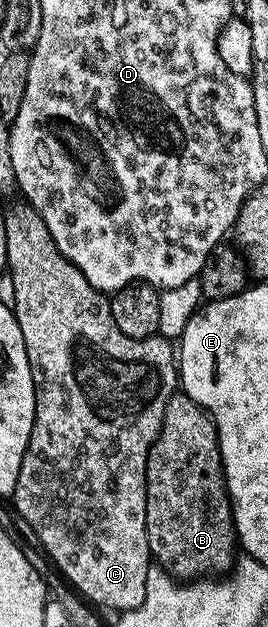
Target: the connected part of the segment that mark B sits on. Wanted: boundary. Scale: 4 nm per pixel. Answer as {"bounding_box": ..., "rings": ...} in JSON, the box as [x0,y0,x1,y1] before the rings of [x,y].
{"bounding_box":[145,391,239,583],"rings":[[[184,391],[174,392],[163,411],[161,430],[153,440],[147,455],[145,472],[147,491],[147,539],[152,560],[170,577],[184,583],[206,575],[217,575],[234,560],[239,549],[237,532],[233,526],[233,510],[225,486],[225,472],[221,470],[221,452],[217,446],[217,429],[209,414],[193,402]]]}

